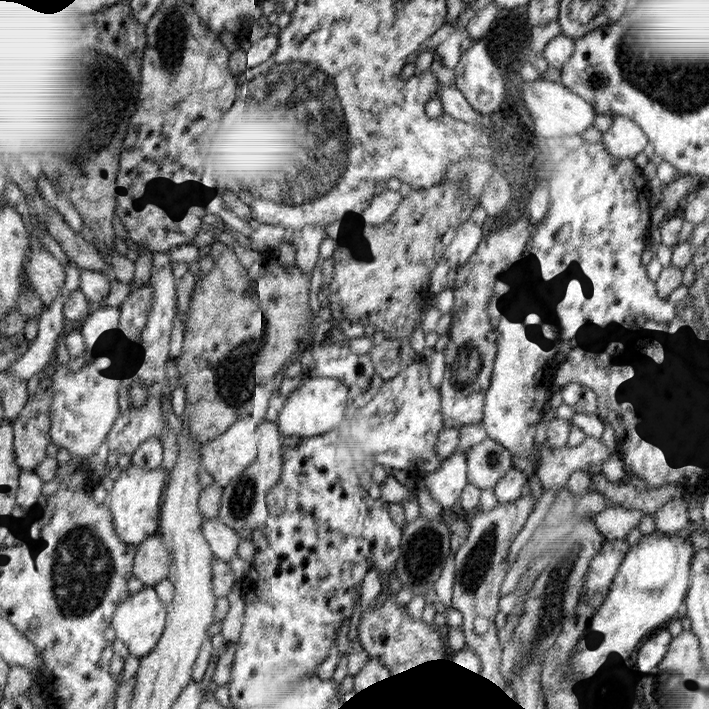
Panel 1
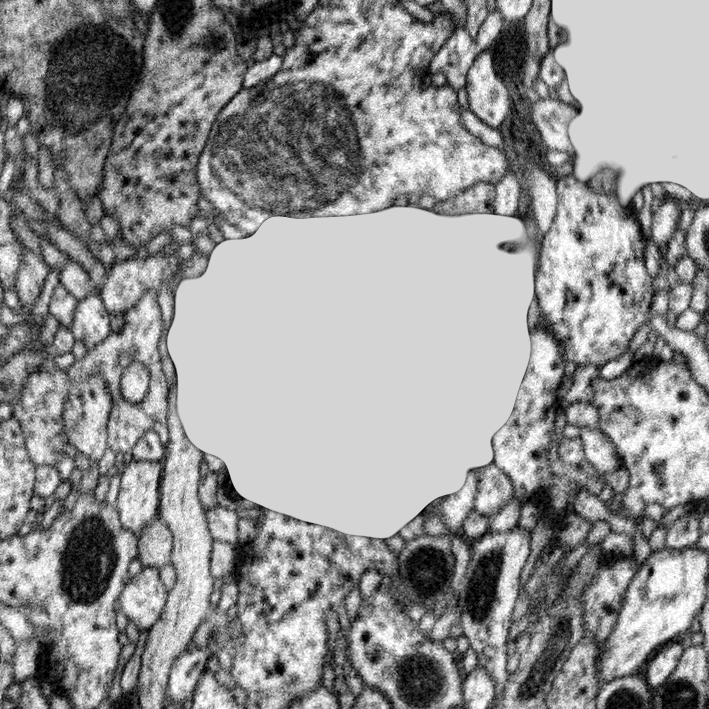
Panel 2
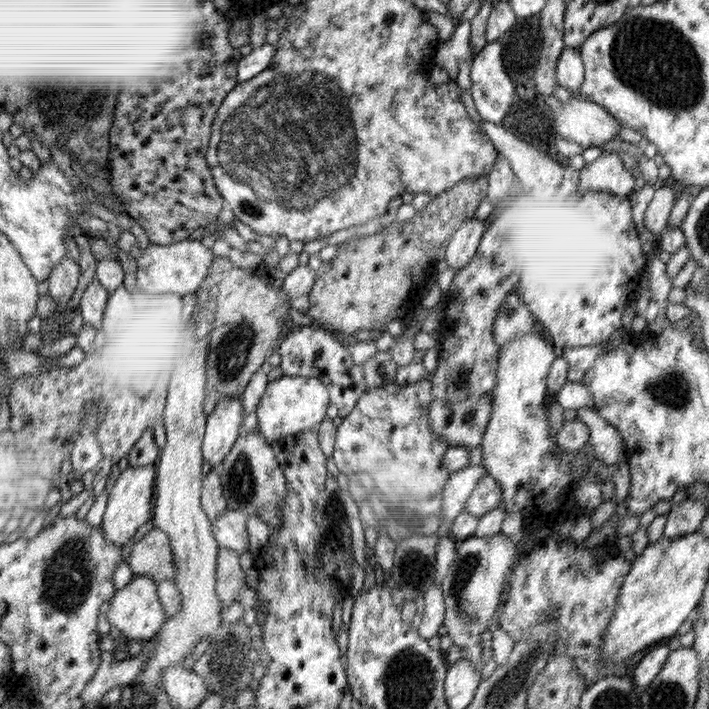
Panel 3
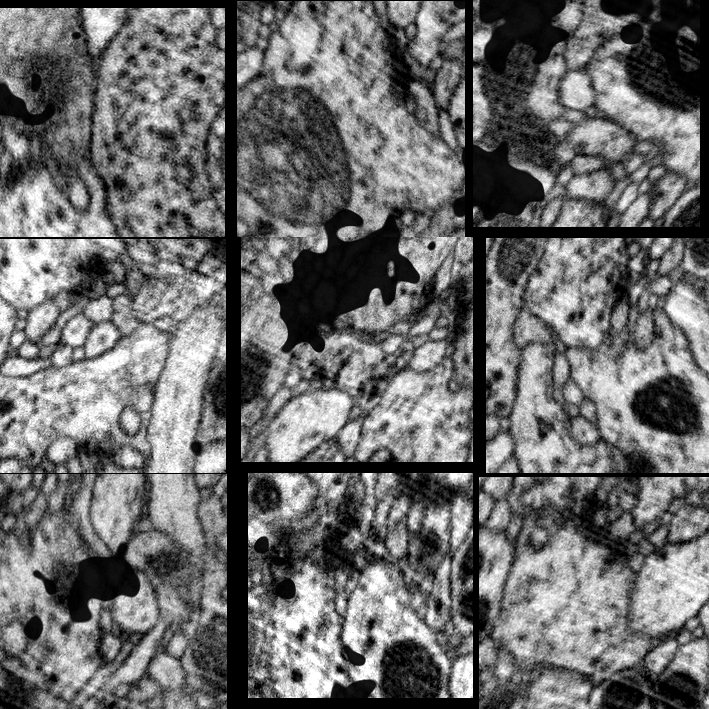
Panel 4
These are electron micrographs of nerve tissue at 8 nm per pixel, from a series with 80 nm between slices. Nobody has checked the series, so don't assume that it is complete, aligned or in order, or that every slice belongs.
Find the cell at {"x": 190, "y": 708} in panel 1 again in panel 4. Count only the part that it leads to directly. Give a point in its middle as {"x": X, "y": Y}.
{"x": 169, "y": 671}

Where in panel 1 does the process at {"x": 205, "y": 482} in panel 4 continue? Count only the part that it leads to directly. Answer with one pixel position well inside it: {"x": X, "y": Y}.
{"x": 227, "y": 458}

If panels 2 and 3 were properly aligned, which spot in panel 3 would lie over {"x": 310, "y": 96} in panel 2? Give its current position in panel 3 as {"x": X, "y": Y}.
{"x": 310, "y": 85}

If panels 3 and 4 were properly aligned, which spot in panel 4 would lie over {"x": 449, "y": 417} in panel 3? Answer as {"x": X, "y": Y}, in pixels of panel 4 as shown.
{"x": 467, "y": 382}

